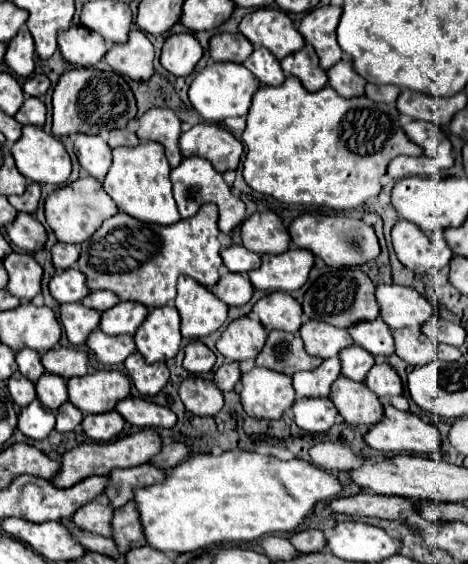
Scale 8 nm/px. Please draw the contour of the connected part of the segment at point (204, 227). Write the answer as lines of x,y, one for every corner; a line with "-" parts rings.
203,204
193,218
171,226
145,224
125,212
111,216
89,240
81,244
79,270
87,276
89,290
111,290
119,300
131,300
149,310
175,300
179,274
187,274
205,288
219,280
221,242
217,228
217,206

